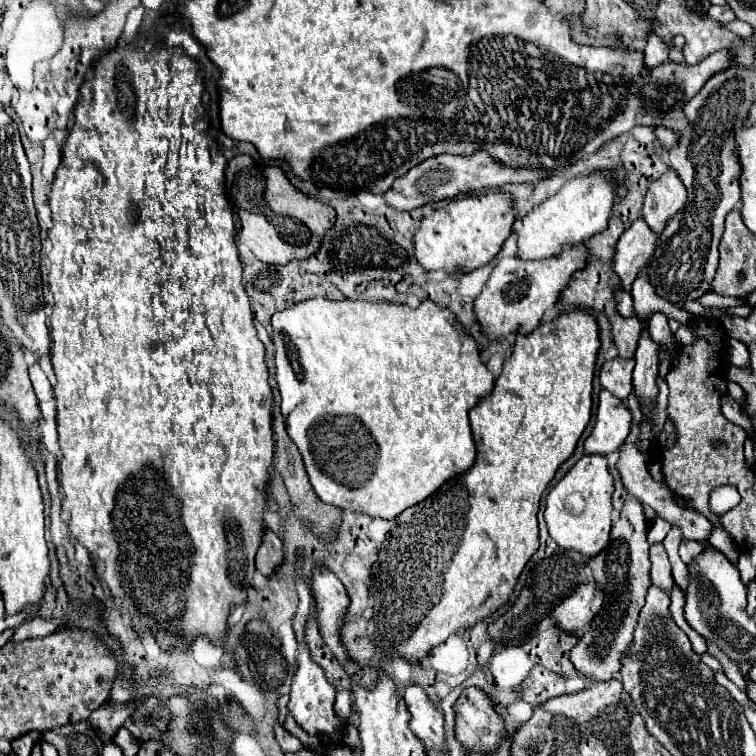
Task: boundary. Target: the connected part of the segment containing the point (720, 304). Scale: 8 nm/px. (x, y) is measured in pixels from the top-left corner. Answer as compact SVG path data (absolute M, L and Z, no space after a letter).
M708 292L697 300L708 308L729 308L746 304L745 298L722 296L714 292Z

